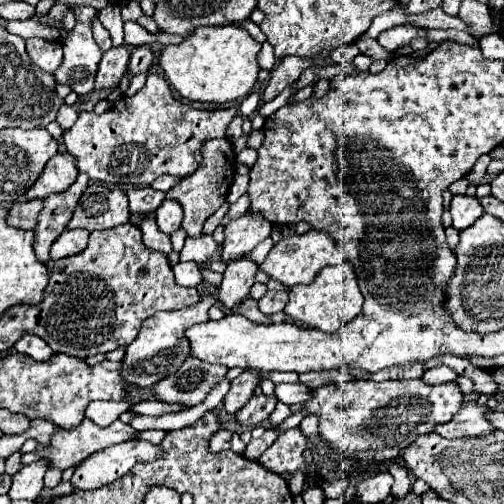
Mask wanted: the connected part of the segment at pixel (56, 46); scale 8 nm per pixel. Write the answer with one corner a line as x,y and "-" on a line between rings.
27,39
27,53
33,59
33,63
47,73
53,73
63,59
61,43
45,39

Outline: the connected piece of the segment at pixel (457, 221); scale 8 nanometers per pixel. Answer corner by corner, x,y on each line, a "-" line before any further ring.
453,195
449,211
453,217
453,227
457,231
467,229
469,225
473,225
483,215
481,201
477,197
469,197
469,195

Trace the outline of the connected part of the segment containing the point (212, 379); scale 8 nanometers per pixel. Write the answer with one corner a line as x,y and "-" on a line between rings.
187,357
175,375
169,375
155,385
155,395
159,401
193,407
201,403
225,375
227,367
203,363
197,357

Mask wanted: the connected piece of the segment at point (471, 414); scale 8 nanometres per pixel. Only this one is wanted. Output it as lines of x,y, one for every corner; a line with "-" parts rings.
467,403
457,412
449,423
441,423
435,427
435,433
439,433
445,439
455,437
475,437
475,435
487,435
495,431
495,427
489,425
485,419
485,413
489,413
489,407

